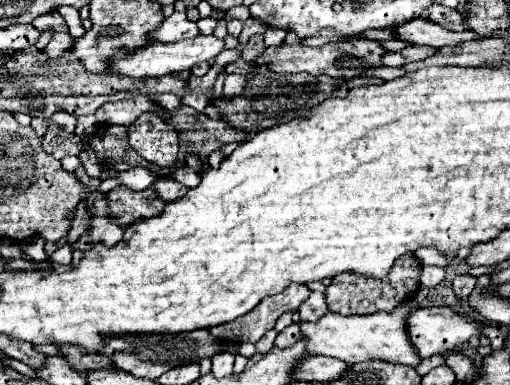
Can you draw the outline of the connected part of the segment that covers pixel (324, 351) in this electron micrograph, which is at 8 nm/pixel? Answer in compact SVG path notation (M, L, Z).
M409 301L399 305L393 313L375 313L375 315L359 315L359 317L343 317L339 313L325 313L315 323L301 321L301 339L307 343L305 351L307 355L323 355L323 357L335 357L339 361L347 361L347 365L369 361L369 359L381 359L389 363L403 363L417 367L419 355L415 353L409 335L407 335L407 315L411 313Z

